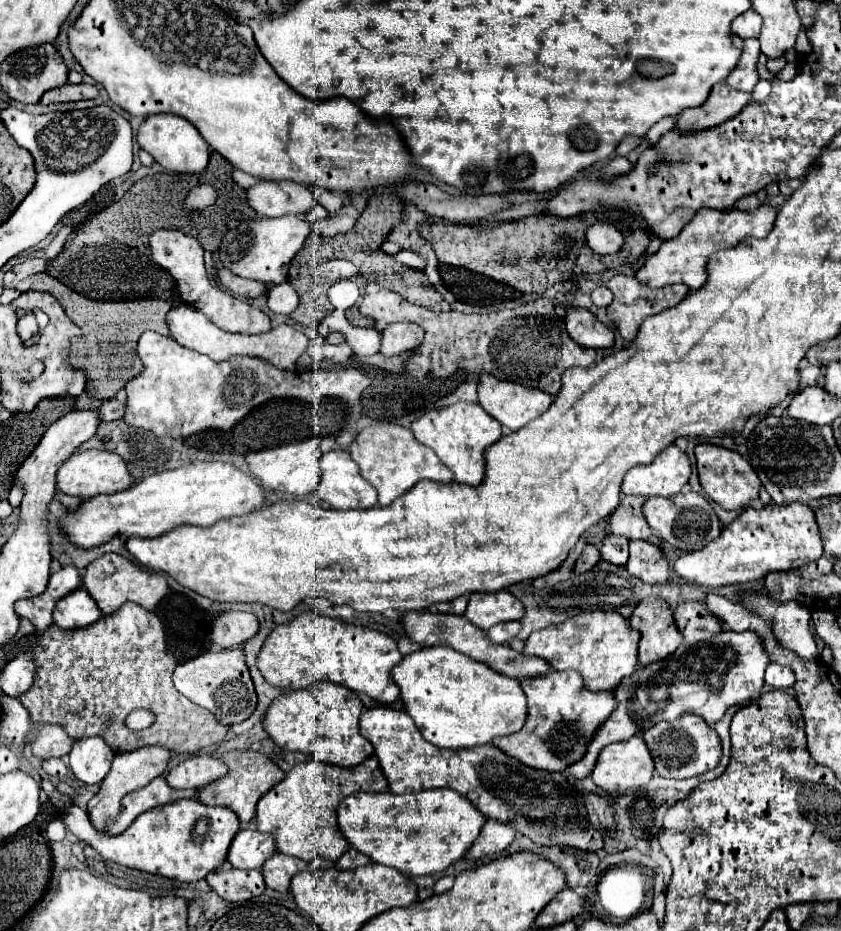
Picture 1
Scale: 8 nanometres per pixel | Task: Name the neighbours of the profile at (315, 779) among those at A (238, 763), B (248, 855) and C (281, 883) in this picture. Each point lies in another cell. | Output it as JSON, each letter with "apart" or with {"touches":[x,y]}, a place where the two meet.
{"A":{"touches":[265,793]},"B":{"touches":[271,835]},"C":{"touches":[293,855]}}

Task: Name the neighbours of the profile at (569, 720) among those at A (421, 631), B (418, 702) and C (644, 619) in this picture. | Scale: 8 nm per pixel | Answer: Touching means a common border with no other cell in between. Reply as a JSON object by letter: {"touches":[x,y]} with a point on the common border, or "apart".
{"A":{"touches":[534,677]},"B":{"touches":[525,716]},"C":"apart"}

